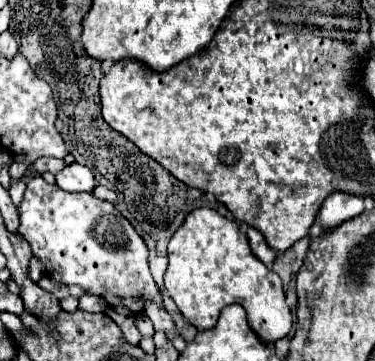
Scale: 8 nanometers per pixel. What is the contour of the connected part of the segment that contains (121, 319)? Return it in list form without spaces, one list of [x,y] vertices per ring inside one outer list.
[[[106,307],[104,313],[122,329],[122,333],[124,333],[124,337],[126,337],[128,343],[138,345],[138,341],[140,341],[142,335],[140,335],[140,331],[136,329],[134,315],[128,313],[128,309],[124,309],[124,307]]]

